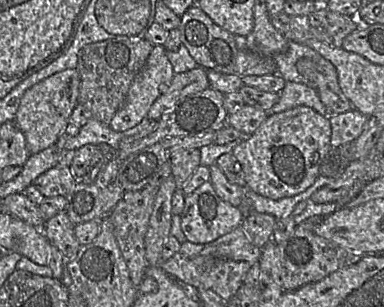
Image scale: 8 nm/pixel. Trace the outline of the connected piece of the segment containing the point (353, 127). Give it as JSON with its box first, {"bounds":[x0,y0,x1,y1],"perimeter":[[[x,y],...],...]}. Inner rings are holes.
{"bounds":[329,109,368,149],"perimeter":[[[352,109],[329,120],[331,126],[330,145],[332,149],[335,149],[353,143],[365,127],[368,116]]]}

